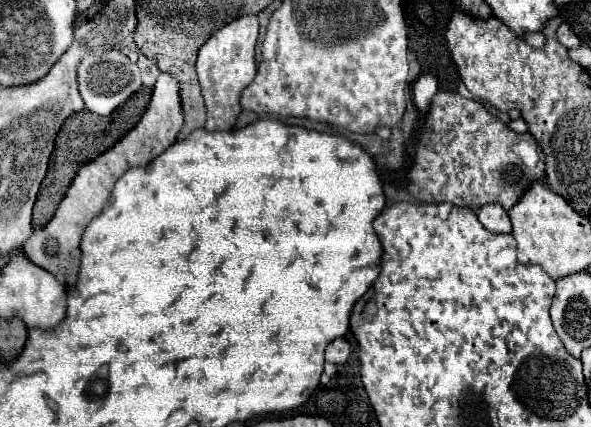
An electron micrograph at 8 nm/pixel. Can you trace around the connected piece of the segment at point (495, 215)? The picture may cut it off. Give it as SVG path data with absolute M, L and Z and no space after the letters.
M487 204L479 212L479 222L493 234L511 234L511 220L509 214L497 206L497 204Z

